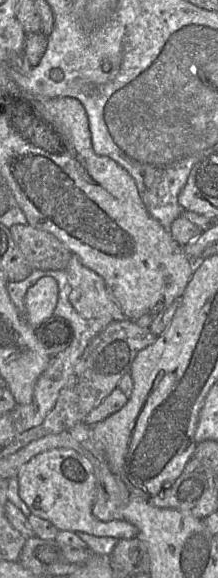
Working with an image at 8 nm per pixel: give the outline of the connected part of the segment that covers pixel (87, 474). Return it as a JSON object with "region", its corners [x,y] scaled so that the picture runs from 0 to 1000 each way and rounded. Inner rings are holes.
{"region":[[[248,775],[170,785],[87,813],[87,858],[142,889],[229,901],[271,917],[385,920],[541,934],[633,929],[633,915],[587,901],[463,901],[422,889],[440,830],[417,799],[335,777]]]}

